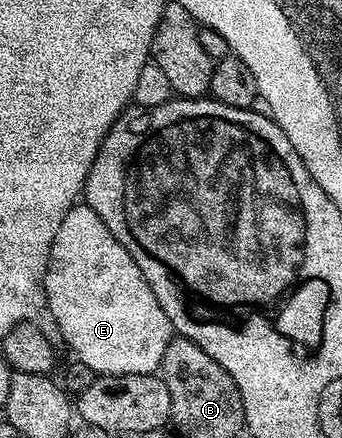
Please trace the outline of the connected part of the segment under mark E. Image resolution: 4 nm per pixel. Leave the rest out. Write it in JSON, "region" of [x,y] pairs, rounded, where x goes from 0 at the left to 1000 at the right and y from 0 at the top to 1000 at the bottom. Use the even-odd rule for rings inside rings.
{"region":[[[228,466],[202,477],[196,493],[184,493],[184,511],[173,511],[173,530],[161,530],[161,548],[149,557],[143,610],[132,623],[132,674],[149,721],[161,721],[161,740],[178,760],[178,781],[213,797],[216,813],[251,836],[251,847],[284,858],[442,854],[468,847],[477,804],[488,804],[488,785],[512,769],[506,742],[500,731],[488,731],[488,712],[477,712],[477,703],[465,703],[465,685],[453,685],[453,667],[442,667],[442,648],[430,648],[418,621],[406,621],[406,603],[395,603],[383,575],[371,575],[371,566],[360,566],[360,557],[348,557],[348,548],[336,548],[325,521],[313,521],[313,511],[301,511],[301,502],[278,484],[278,475]]]}

